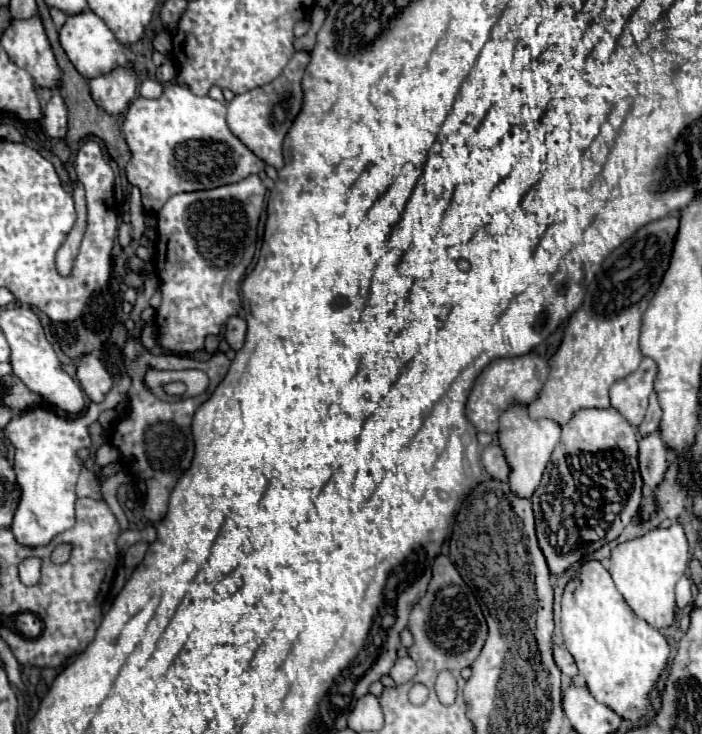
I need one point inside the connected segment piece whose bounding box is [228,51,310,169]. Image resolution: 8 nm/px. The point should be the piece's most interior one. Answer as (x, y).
(261, 118)

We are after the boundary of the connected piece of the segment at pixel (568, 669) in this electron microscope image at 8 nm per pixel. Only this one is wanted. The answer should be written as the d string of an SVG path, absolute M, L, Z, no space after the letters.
M554 647L554 661L556 661L556 665L562 669L564 675L568 675L568 677L578 675L576 661L574 661L574 657L568 653L566 647Z

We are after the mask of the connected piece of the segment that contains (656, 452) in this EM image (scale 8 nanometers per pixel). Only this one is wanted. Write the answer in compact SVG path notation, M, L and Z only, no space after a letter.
M658 431L648 437L640 437L640 473L644 479L644 503L640 511L644 517L652 517L656 513L654 487L664 479L668 459L670 449L662 443Z

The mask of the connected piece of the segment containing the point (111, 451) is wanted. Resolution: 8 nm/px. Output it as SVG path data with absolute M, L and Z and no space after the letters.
M104 443L100 449L98 449L98 453L96 453L96 461L98 461L98 465L108 465L108 463L118 463L120 461L120 451L114 447L114 445L110 445L110 443Z

